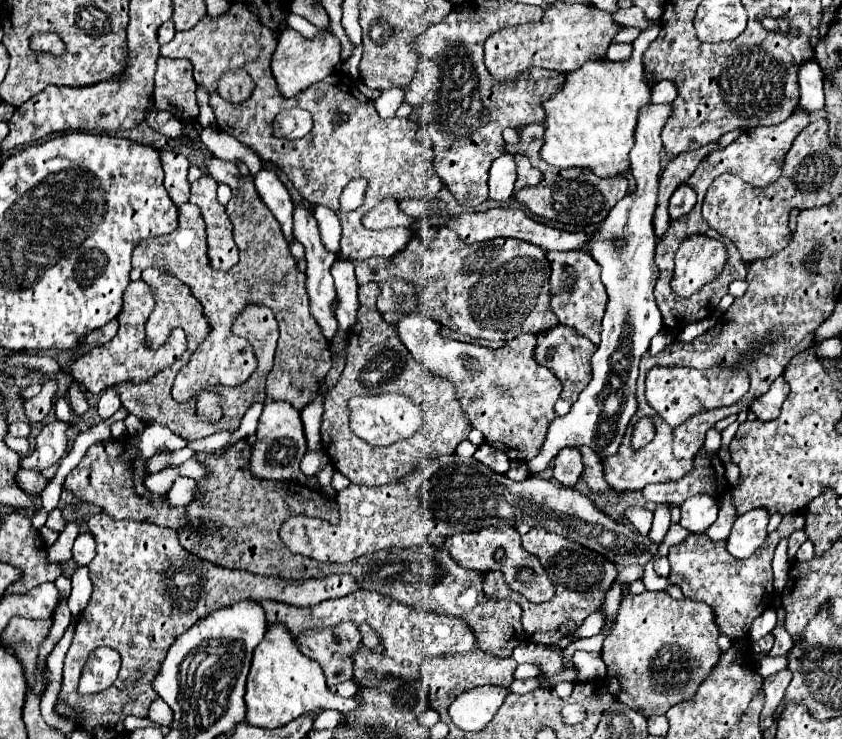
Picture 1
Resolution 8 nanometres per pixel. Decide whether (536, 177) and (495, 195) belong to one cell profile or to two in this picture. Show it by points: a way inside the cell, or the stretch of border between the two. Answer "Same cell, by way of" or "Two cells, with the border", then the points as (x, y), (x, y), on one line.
Two cells, with the border (514, 156), (514, 161), (516, 162), (517, 169), (517, 179), (515, 182), (513, 192), (514, 195)

